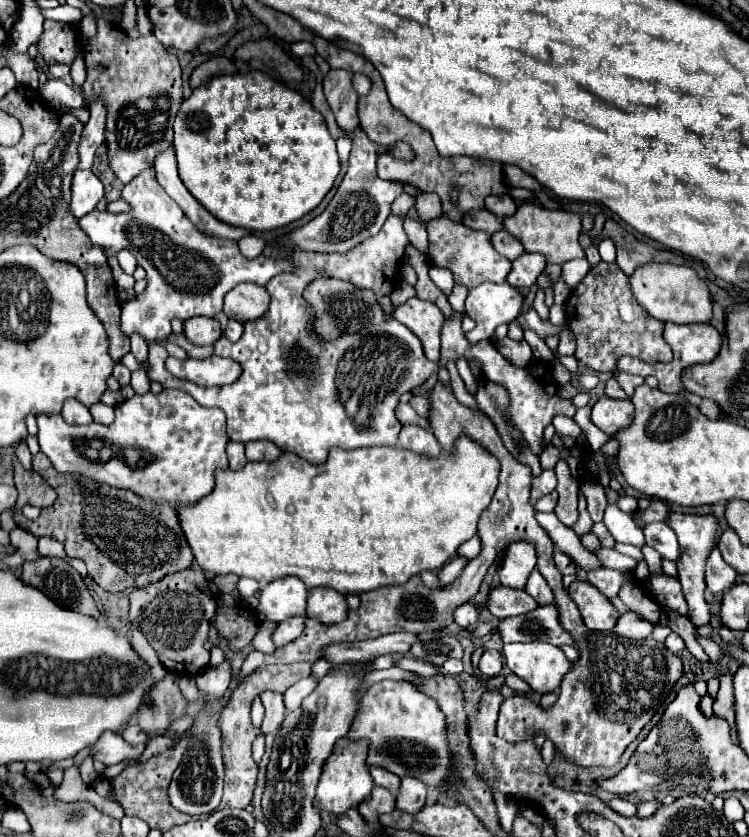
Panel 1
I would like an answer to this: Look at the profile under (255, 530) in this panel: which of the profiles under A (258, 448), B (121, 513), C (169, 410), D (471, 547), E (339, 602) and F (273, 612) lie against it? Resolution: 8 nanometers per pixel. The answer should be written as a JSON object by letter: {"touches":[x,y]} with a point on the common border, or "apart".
{"A":{"touches":[265,460]},"B":{"touches":[184,535]},"C":{"touches":[206,495]},"D":{"touches":[464,542]},"E":{"touches":[330,588]},"F":{"touches":[287,576]}}

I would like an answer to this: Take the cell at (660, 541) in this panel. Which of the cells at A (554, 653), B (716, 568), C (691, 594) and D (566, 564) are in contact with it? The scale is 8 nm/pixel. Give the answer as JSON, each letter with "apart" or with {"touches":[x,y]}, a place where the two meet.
{"A":"apart","B":"apart","C":{"touches":[676,539]},"D":"apart"}

